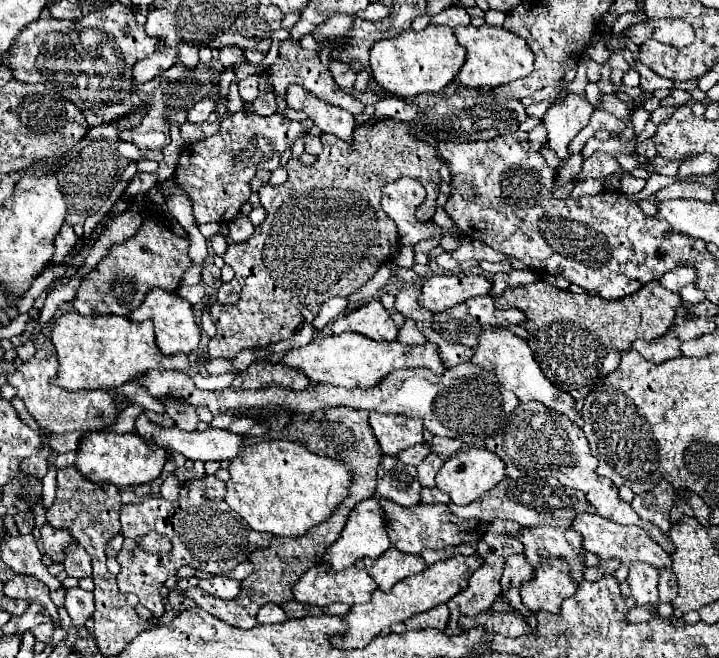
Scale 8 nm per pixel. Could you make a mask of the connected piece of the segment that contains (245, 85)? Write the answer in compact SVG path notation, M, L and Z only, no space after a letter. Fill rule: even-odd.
M247 76L245 80L239 82L239 94L244 102L252 102L259 96L260 90L257 88L257 78Z

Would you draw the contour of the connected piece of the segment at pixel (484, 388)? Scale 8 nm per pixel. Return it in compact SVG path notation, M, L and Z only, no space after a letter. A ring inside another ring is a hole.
M465 362L459 366L449 368L441 376L433 374L427 368L409 368L409 370L395 370L391 372L381 384L377 384L371 390L361 388L337 388L337 386L323 386L323 384L311 384L309 388L295 392L281 386L269 386L261 390L221 390L221 392L209 392L195 388L193 380L185 372L175 370L153 370L147 372L139 382L149 390L153 398L165 400L169 396L173 398L185 398L193 406L207 406L215 416L223 414L229 408L265 408L269 404L285 406L289 410L301 410L301 412L315 412L319 408L327 406L351 406L355 410L379 410L383 414L403 414L413 418L423 418L425 428L435 436L447 436L447 438L461 438L467 446L485 448L485 440L489 436L495 436L509 420L513 410L519 406L517 396L507 392L499 380L495 380L495 374Z

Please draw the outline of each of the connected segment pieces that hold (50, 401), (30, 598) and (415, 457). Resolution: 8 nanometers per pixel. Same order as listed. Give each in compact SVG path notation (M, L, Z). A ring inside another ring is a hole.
M37 350L27 362L23 362L15 372L7 374L7 382L19 390L19 398L25 402L29 414L37 420L37 424L49 432L93 432L111 426L117 418L113 396L107 390L79 390L69 392L55 384L57 374L57 356L49 350Z
M15 576L13 580L5 582L3 592L9 598L21 598L21 600L27 600L27 602L39 602L53 618L55 627L61 627L57 607L49 598L49 588L45 584L39 584L39 580L35 580L33 576Z
M415 444L415 446L411 446L411 448L407 448L407 450L403 450L401 454L399 454L399 460L403 462L403 464L411 464L411 466L419 466L421 464L421 460L427 456L431 452L431 448L429 448L429 444Z

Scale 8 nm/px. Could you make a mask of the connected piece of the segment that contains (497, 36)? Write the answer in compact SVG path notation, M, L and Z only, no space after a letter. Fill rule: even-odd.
M487 24L479 26L479 28L477 26L463 26L463 28L455 30L455 36L457 36L457 42L467 52L465 64L459 70L459 82L465 88L495 88L495 86L525 78L533 70L533 52L531 52L531 48L527 48L527 42L521 36L517 36L515 32L509 32L503 26L487 26Z

